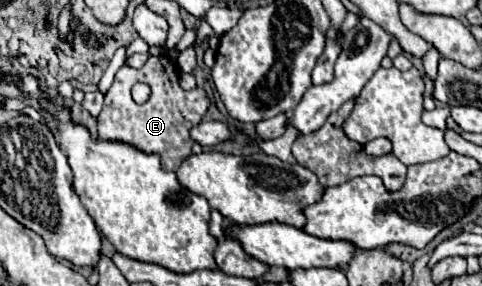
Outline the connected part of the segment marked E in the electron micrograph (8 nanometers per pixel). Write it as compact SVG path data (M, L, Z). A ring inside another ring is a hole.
M153 56L139 70L123 66L115 76L113 86L105 94L105 106L97 116L99 140L117 140L131 144L145 154L159 154L161 168L165 172L175 172L181 162L191 156L193 140L189 138L189 130L201 122L203 114L209 108L205 90L195 88L185 92L179 86L177 72L177 64L167 56ZM137 82L145 82L151 86L151 98L145 104L135 104L131 98L131 86Z

